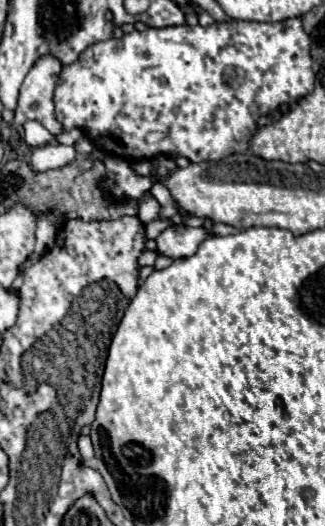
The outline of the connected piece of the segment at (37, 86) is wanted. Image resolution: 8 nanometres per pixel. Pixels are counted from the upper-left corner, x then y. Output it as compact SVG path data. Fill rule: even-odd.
M43 55L31 69L31 75L25 77L23 87L21 87L21 125L29 119L39 121L45 129L49 129L53 135L63 133L62 125L53 117L53 89L57 75L61 71L61 61L55 55Z

